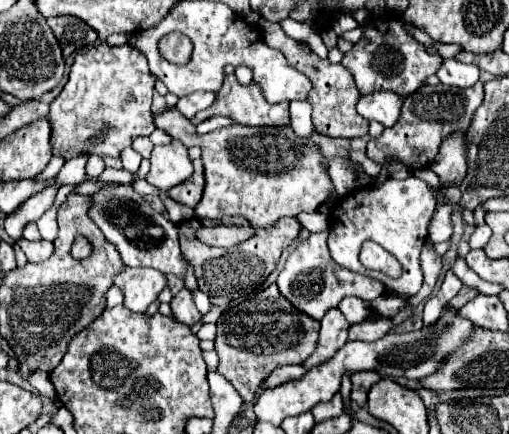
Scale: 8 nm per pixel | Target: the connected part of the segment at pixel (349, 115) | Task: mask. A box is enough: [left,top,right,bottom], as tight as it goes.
[259,20,368,137]

